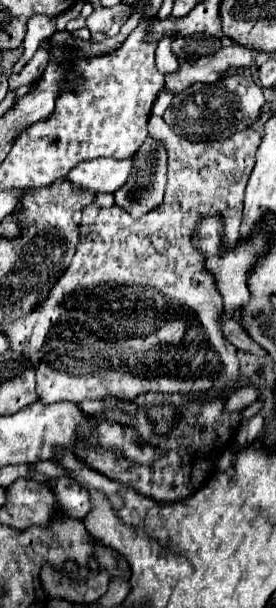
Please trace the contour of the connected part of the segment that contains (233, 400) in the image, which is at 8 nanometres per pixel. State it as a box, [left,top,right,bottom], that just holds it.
[224,386,258,412]

